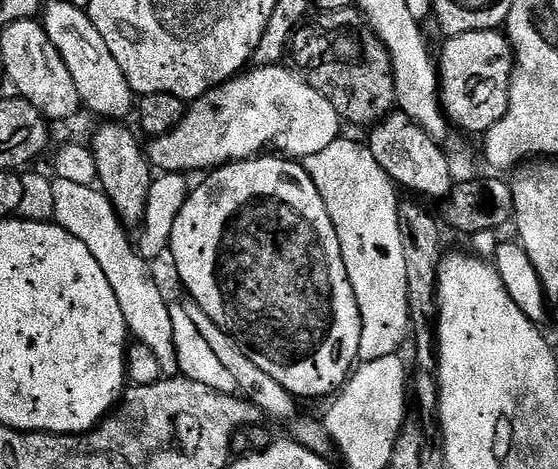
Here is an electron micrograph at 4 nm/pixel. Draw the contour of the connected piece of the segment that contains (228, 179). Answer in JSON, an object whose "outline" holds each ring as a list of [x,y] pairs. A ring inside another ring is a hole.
{"outline":[[[264,153],[254,159],[242,159],[240,163],[227,163],[223,167],[214,168],[204,179],[207,180],[196,191],[194,188],[188,194],[181,213],[177,213],[177,221],[173,221],[173,233],[169,240],[171,255],[175,258],[175,271],[184,289],[188,291],[189,299],[196,302],[221,330],[231,335],[233,341],[237,341],[239,348],[246,353],[249,361],[253,361],[253,365],[257,365],[257,369],[269,373],[269,377],[273,377],[273,381],[277,381],[277,385],[281,385],[290,395],[300,400],[319,399],[322,395],[334,396],[347,382],[359,359],[361,313],[357,309],[353,285],[349,285],[349,273],[345,273],[337,229],[333,229],[325,201],[317,185],[313,185],[306,166],[290,157]]]}

